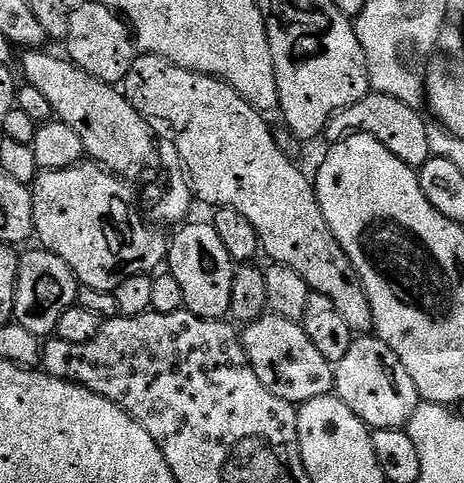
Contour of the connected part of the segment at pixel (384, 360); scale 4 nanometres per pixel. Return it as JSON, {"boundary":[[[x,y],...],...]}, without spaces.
{"boundary":[[[360,336],[350,344],[350,352],[346,352],[346,357],[340,362],[335,363],[336,388],[335,397],[342,399],[372,430],[385,430],[394,428],[395,430],[407,427],[408,422],[414,416],[414,412],[420,407],[421,397],[418,388],[414,388],[414,380],[410,380],[410,372],[406,372],[402,360],[390,352],[388,345],[380,338],[375,336]]]}

